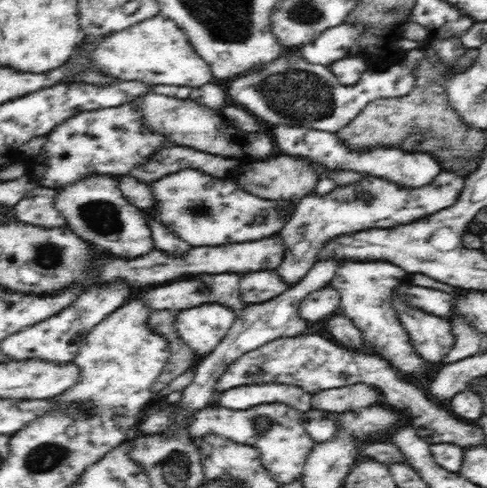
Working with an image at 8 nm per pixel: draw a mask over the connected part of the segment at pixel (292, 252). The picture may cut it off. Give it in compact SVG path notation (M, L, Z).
M441 171L428 185L407 188L387 179L365 175L360 181L336 186L329 194L308 195L300 199L291 218L277 234L285 242L285 262L277 268L277 274L288 286L295 286L317 262L320 248L332 238L369 228L391 228L429 216L441 209L453 206L464 185L464 177L453 171Z

